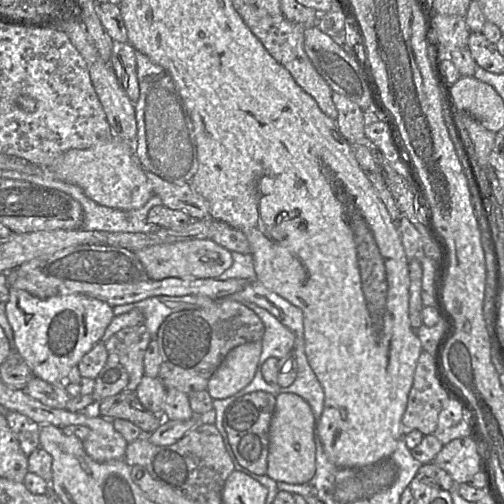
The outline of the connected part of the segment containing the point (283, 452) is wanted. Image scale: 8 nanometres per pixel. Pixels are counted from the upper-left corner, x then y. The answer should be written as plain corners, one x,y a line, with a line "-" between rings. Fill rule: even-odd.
281,393
276,397
275,409
269,427
267,476
276,482
304,484
312,479
315,470
316,446
312,409
299,395

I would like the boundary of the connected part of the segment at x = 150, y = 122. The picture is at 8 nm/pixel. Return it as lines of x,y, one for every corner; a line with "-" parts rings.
136,51
139,98
135,105
137,123
136,155
146,172
162,181
182,186
198,170
198,155
192,121
171,76
143,53

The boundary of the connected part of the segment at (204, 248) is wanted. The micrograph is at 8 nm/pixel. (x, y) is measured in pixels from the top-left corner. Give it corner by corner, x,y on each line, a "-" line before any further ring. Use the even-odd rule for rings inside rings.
209,238
149,246
135,252
135,255
152,280
161,280
167,277
216,279
233,264
231,252

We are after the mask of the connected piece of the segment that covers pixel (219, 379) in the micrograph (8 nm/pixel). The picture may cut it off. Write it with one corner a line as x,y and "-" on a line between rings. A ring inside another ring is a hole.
262,340
232,349
210,377
206,391
211,398
234,396
254,378
262,351

